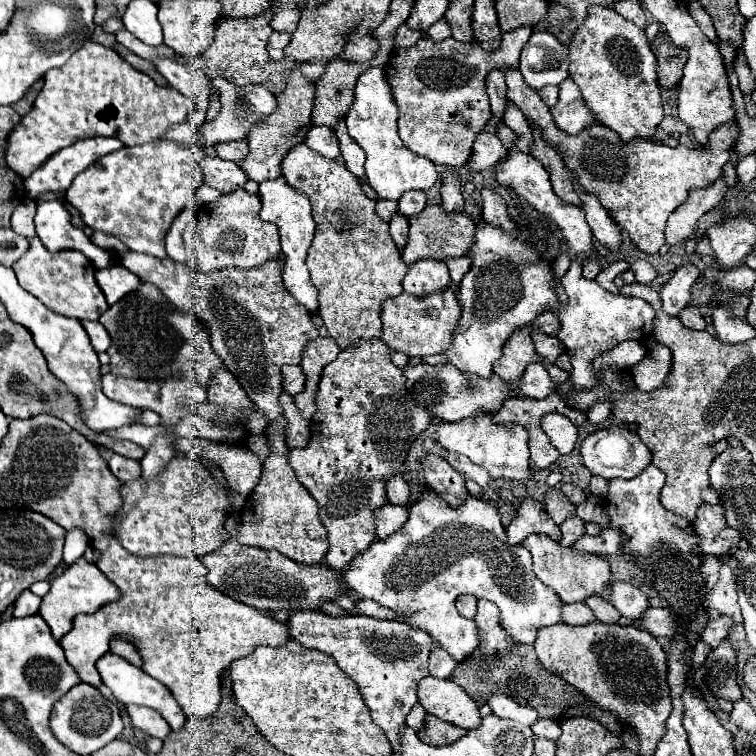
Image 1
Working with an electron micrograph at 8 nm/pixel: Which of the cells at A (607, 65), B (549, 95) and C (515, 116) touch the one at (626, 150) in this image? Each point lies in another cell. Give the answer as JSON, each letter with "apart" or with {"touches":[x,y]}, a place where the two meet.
{"A":{"touches":[618,133]},"B":{"touches":[542,100]},"C":{"touches":[521,111]}}

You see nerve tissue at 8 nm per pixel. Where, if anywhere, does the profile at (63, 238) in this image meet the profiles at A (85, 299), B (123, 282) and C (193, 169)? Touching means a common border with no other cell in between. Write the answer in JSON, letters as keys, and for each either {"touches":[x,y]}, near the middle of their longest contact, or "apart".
{"A":{"touches":[60,248]},"B":{"touches":[105,267]},"C":{"touches":[66,203]}}

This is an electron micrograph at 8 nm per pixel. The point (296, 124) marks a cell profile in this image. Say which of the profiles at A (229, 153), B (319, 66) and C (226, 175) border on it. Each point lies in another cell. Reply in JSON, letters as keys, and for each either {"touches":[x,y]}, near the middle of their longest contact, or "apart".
{"A":{"touches":[247,153]},"B":{"touches":[303,75]},"C":{"touches":[242,170]}}

